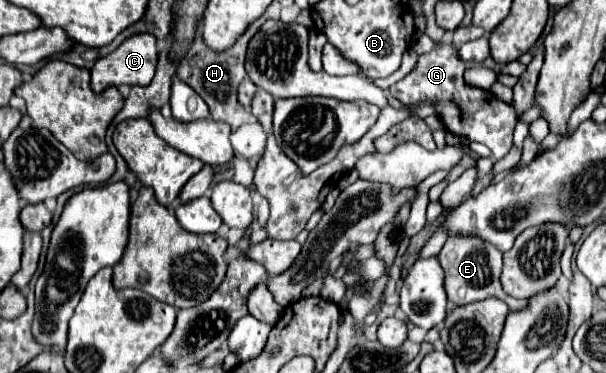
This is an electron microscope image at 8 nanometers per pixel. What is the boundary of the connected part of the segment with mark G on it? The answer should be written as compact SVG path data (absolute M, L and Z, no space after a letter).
M437 43L429 53L421 55L415 69L401 81L389 87L389 93L407 105L423 103L437 109L437 117L445 123L447 131L487 145L495 159L505 157L513 147L513 131L517 125L517 113L511 105L497 99L491 91L483 91L465 83L463 79L465 63L457 55L455 45Z

